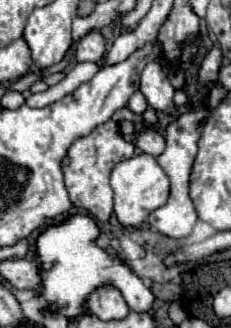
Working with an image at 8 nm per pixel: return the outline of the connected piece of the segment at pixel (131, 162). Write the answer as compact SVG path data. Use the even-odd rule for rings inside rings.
M138 154L114 166L110 176L110 186L114 190L114 212L122 226L140 226L148 214L166 204L170 194L170 180L158 166L156 158L150 154Z

